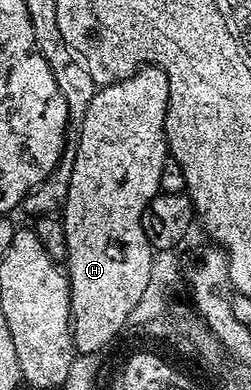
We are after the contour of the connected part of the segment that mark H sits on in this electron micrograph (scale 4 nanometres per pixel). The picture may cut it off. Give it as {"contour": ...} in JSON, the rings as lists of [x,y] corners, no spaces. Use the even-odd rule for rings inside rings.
{"contour":[[[145,66],[138,69],[130,78],[122,82],[114,82],[97,87],[94,98],[90,98],[90,107],[86,110],[86,118],[78,125],[80,137],[74,141],[76,157],[74,158],[74,170],[70,178],[70,190],[62,209],[62,221],[65,228],[66,250],[66,275],[68,285],[72,291],[72,341],[76,344],[77,353],[103,353],[103,348],[130,324],[135,307],[142,300],[146,288],[152,283],[151,260],[154,253],[153,246],[147,238],[144,229],[144,212],[148,204],[157,193],[160,192],[160,179],[162,178],[162,166],[170,158],[168,139],[166,138],[166,114],[168,113],[168,76],[161,68]]]}

